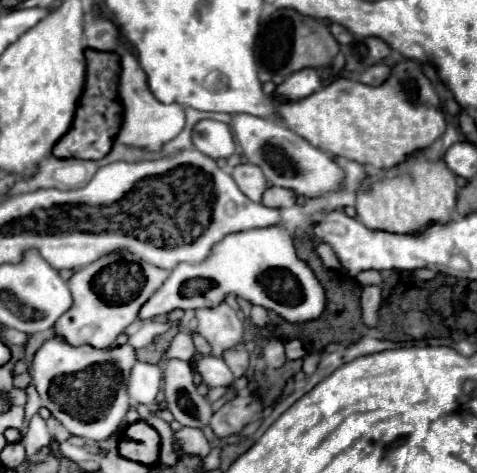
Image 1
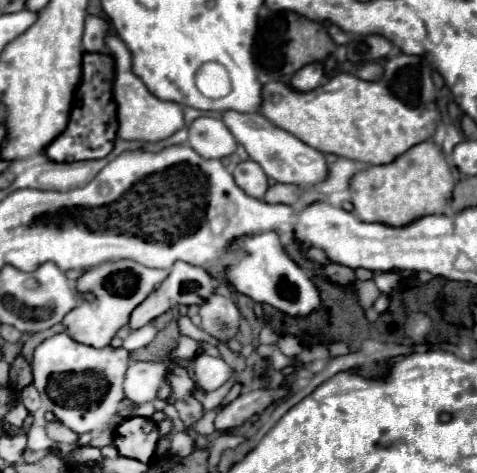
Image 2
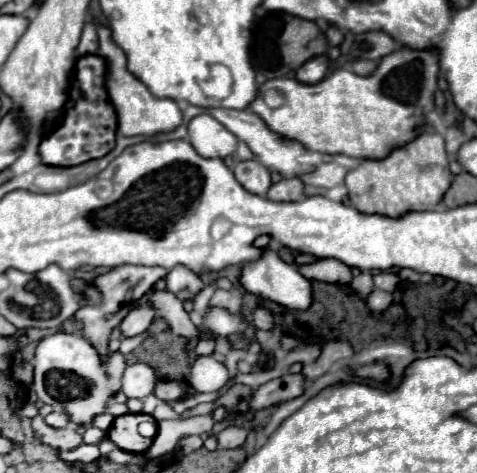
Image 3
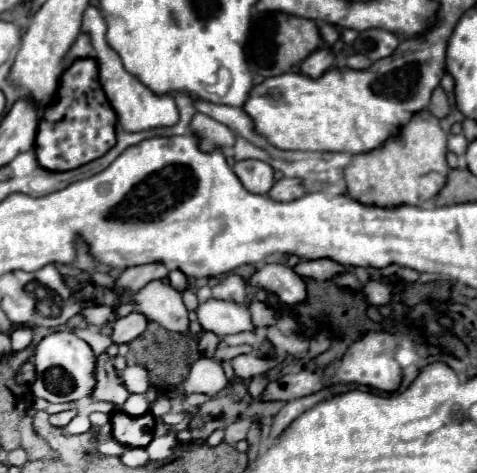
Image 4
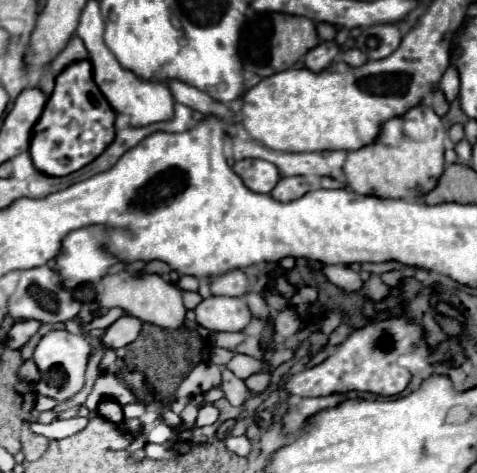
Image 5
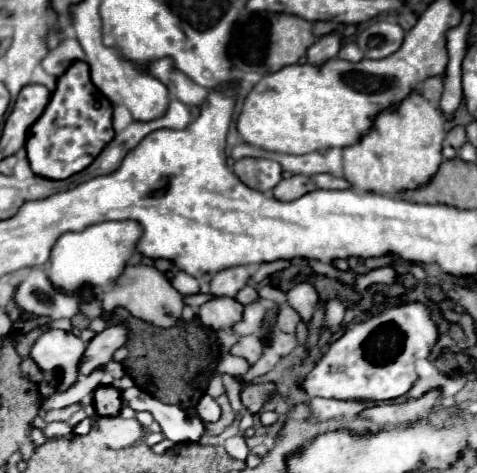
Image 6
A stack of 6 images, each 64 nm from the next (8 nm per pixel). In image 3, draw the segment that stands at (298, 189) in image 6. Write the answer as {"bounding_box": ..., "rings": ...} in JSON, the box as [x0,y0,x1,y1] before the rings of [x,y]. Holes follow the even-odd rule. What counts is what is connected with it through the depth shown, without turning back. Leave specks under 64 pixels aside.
{"bounding_box":[266,178,304,202],"rings":[[[282,178],[270,186],[266,198],[274,202],[298,202],[304,198],[304,182],[300,178]]]}

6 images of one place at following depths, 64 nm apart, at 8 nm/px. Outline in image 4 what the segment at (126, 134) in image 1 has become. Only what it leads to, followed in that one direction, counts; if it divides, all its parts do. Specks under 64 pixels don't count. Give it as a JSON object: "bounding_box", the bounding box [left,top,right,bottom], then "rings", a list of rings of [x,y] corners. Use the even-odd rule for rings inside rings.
{"bounding_box":[82,6,178,132],"rings":[[[90,6],[84,12],[84,22],[82,22],[82,32],[88,32],[92,38],[92,46],[96,50],[96,60],[100,64],[100,84],[112,104],[112,108],[118,114],[118,120],[122,124],[122,128],[126,132],[142,132],[142,130],[150,130],[150,128],[166,128],[166,126],[174,126],[178,122],[178,108],[174,102],[172,94],[164,94],[164,96],[156,96],[148,86],[144,86],[136,76],[132,76],[130,72],[124,70],[122,60],[118,56],[116,50],[112,50],[106,42],[106,22],[102,18],[102,14],[98,12],[98,8]]]}

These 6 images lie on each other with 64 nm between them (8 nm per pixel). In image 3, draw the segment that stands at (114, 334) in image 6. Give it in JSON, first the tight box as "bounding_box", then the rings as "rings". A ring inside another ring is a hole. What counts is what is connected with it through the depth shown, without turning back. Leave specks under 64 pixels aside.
{"bounding_box":[120,302,156,336],"rings":[[[144,302],[144,304],[132,308],[130,314],[128,314],[128,316],[122,320],[122,324],[120,324],[122,334],[124,334],[124,336],[136,336],[136,334],[148,330],[154,314],[156,314],[156,312],[154,312],[154,308],[152,308],[150,302]]]}

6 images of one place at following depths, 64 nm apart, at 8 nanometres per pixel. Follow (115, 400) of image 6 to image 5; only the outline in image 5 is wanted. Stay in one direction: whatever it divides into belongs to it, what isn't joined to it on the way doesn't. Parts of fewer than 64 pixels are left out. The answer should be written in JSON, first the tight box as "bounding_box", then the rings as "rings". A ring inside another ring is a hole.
{"bounding_box":[98,400,124,426],"rings":[[[104,400],[104,402],[100,402],[98,412],[100,412],[106,420],[110,420],[110,422],[114,422],[114,424],[118,424],[118,426],[124,422],[122,406],[120,406],[120,404],[116,404],[114,400]]]}

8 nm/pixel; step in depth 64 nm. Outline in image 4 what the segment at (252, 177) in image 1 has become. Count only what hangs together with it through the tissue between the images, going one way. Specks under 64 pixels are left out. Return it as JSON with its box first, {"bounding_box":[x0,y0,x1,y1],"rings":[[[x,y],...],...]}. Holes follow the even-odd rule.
{"bounding_box":[234,160,274,194],"rings":[[[242,160],[234,164],[234,174],[244,188],[254,194],[266,194],[274,184],[274,170],[262,160]]]}

